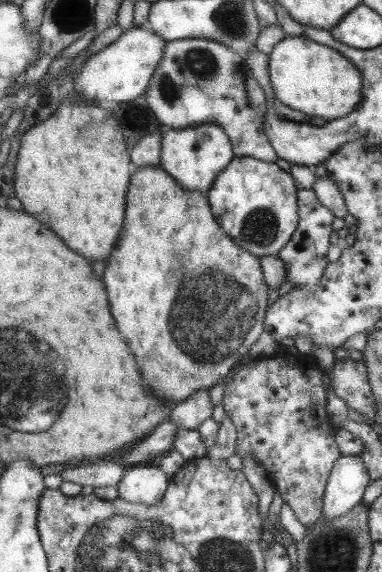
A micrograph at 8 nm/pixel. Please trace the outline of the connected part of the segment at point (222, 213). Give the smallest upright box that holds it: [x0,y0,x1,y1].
[206,157,298,256]

